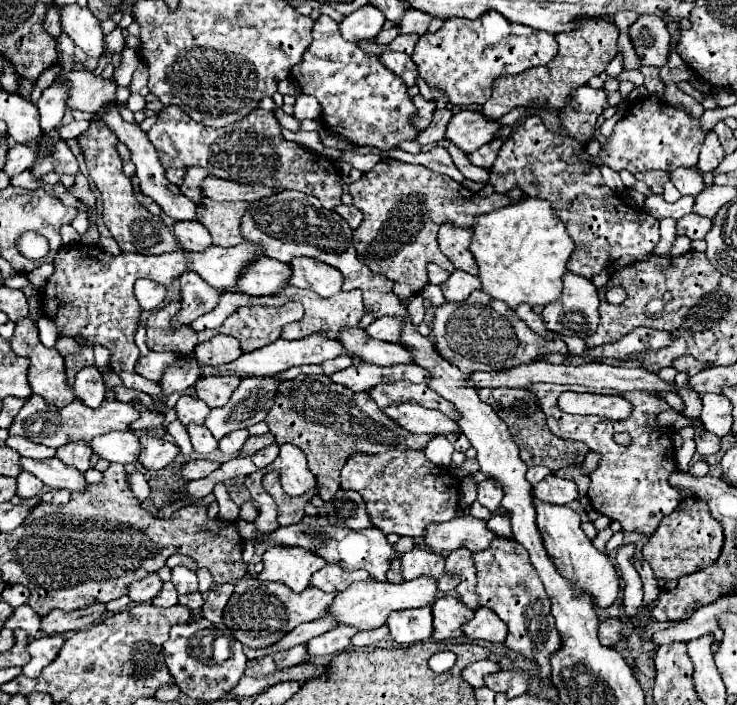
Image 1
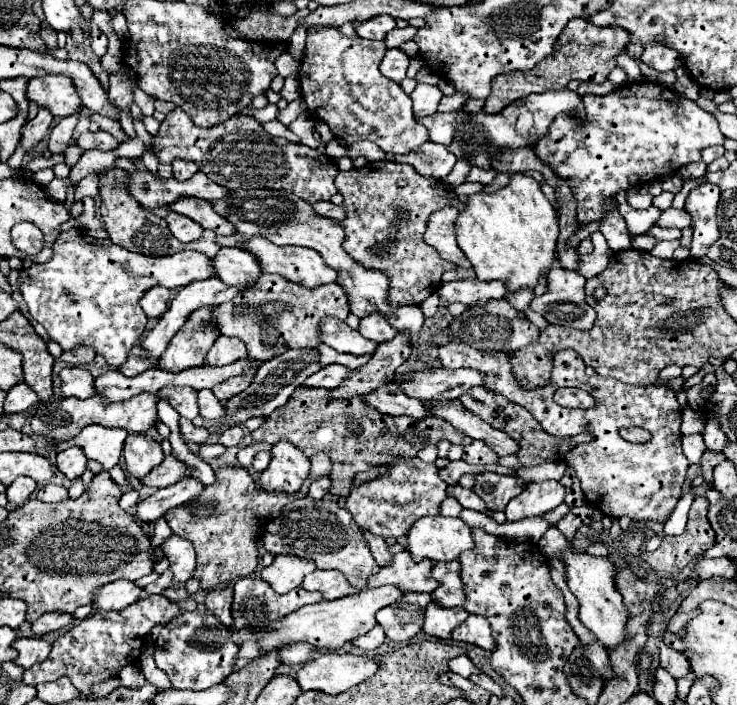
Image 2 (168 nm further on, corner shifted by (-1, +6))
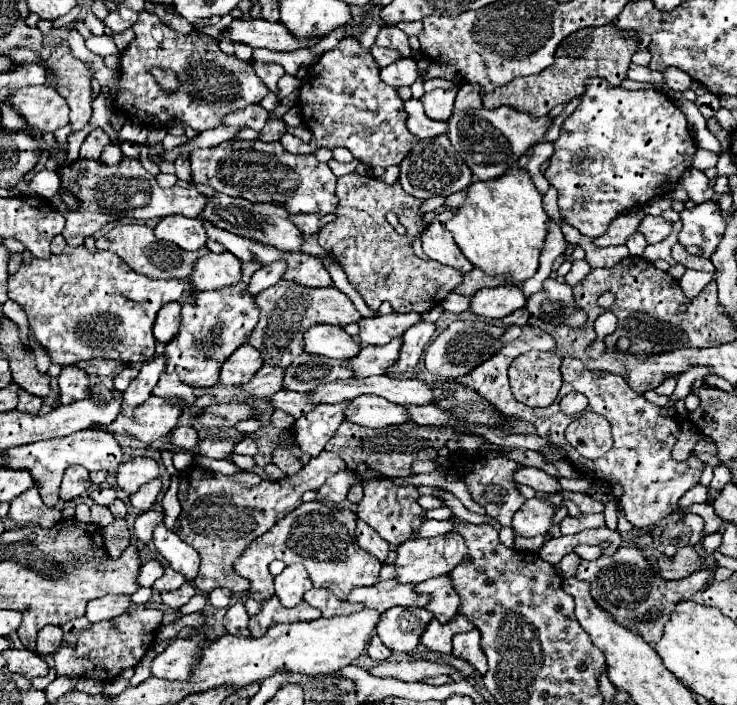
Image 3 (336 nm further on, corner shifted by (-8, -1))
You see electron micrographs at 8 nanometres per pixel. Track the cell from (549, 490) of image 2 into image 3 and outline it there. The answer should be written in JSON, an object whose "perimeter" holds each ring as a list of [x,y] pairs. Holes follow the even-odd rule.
{"perimeter":[[[540,498],[526,500],[524,506],[514,514],[512,528],[518,536],[524,536],[524,538],[546,534],[546,530],[552,526],[552,514],[554,514],[552,504]]]}

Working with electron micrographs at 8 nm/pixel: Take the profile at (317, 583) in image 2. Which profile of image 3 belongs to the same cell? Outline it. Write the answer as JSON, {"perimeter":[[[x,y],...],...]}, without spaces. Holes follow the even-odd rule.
{"perimeter":[[[326,588],[308,590],[304,594],[304,602],[318,608],[324,618],[340,616],[340,614],[354,614],[364,608],[364,604],[350,604],[346,600],[336,600],[336,596],[332,596],[332,592],[328,592]]]}

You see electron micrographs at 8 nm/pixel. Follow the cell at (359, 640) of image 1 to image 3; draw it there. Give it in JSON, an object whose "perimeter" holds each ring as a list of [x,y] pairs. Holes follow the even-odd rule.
{"perimeter":[[[374,636],[374,638],[370,640],[370,644],[368,644],[368,656],[370,656],[372,660],[376,660],[376,662],[384,662],[384,660],[390,658],[390,654],[392,654],[392,650],[386,648],[386,646],[380,642],[378,636]]]}

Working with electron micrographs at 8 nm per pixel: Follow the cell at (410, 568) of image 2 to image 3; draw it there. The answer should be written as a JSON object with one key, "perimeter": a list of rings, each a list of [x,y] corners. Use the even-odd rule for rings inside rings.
{"perimeter":[[[386,580],[368,588],[354,588],[348,594],[348,602],[362,602],[366,608],[378,610],[382,614],[394,606],[404,608],[426,606],[428,596],[416,594],[412,584],[396,584],[396,580]]]}

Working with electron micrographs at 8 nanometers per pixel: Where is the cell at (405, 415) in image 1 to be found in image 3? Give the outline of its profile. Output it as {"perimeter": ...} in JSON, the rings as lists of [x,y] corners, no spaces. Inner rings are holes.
{"perimeter":[[[372,394],[350,400],[344,408],[344,418],[366,428],[386,428],[392,424],[404,424],[408,420],[408,416],[404,416],[402,406],[396,406]]]}

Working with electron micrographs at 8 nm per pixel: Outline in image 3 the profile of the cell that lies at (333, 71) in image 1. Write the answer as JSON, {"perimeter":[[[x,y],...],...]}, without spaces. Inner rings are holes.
{"perimeter":[[[344,38],[336,44],[334,50],[328,50],[320,56],[320,60],[308,68],[308,74],[300,86],[300,114],[302,114],[302,122],[304,126],[312,132],[312,140],[310,142],[302,142],[296,140],[292,134],[286,134],[280,142],[282,146],[292,152],[292,154],[312,154],[318,148],[348,148],[352,152],[352,156],[360,162],[364,162],[366,166],[374,168],[374,166],[394,166],[400,164],[404,160],[404,156],[408,154],[408,150],[412,148],[412,144],[416,142],[416,138],[408,132],[406,124],[404,124],[404,108],[402,108],[402,100],[396,94],[396,90],[388,84],[384,84],[380,80],[380,68],[376,68],[376,62],[372,60],[372,54],[362,50],[360,42],[356,38]]]}

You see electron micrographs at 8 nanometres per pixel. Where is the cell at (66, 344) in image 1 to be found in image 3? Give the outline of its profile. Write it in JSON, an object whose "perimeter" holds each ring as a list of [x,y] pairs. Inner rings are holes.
{"perimeter":[[[88,360],[88,362],[78,362],[76,366],[82,366],[90,376],[102,378],[102,376],[114,374],[116,368],[118,368],[118,366],[124,366],[124,364],[120,364],[120,362],[116,362],[116,360]]]}

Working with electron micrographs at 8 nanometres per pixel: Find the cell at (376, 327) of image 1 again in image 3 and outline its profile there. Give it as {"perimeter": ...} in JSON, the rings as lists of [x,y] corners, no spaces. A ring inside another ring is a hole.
{"perimeter":[[[418,313],[382,314],[376,318],[362,318],[360,326],[360,344],[388,344],[388,340],[400,336],[420,320]]]}

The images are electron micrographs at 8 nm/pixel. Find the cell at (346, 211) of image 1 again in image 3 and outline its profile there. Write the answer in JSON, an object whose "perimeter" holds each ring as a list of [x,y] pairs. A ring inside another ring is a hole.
{"perimeter":[[[296,214],[296,216],[288,216],[290,220],[292,220],[292,224],[294,226],[298,226],[302,232],[306,232],[306,234],[316,234],[316,230],[318,230],[318,220],[320,220],[320,216],[312,216],[312,214]]]}

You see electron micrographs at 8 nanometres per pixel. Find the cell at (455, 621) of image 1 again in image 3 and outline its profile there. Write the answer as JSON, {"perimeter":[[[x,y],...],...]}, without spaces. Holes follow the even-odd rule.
{"perimeter":[[[462,614],[454,616],[454,620],[448,622],[448,624],[440,624],[438,620],[430,620],[430,624],[426,626],[420,642],[428,650],[434,650],[434,652],[440,652],[440,654],[450,654],[452,652],[452,636],[458,634],[458,632],[468,632],[472,628],[474,628],[474,624]]]}

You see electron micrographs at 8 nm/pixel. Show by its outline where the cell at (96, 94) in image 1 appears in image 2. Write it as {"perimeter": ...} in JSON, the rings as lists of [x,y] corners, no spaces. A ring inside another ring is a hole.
{"perimeter":[[[45,75],[29,79],[27,97],[47,107],[55,117],[67,117],[83,109],[81,97],[67,75]]]}

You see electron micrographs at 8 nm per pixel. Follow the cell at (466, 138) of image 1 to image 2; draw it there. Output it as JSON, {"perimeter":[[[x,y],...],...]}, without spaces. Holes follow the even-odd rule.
{"perimeter":[[[459,111],[453,113],[433,113],[425,119],[421,119],[421,125],[429,129],[429,139],[433,143],[449,145],[455,137],[455,127],[457,127],[457,115]]]}

